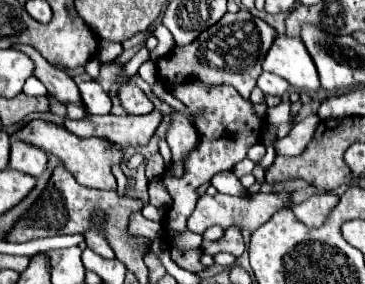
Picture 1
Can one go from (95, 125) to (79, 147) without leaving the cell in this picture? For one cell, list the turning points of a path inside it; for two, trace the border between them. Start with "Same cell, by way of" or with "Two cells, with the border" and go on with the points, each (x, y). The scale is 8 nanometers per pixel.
Two cells, with the border (63, 124), (72, 134), (77, 134), (81, 137), (105, 139), (115, 145), (123, 146), (123, 149)

